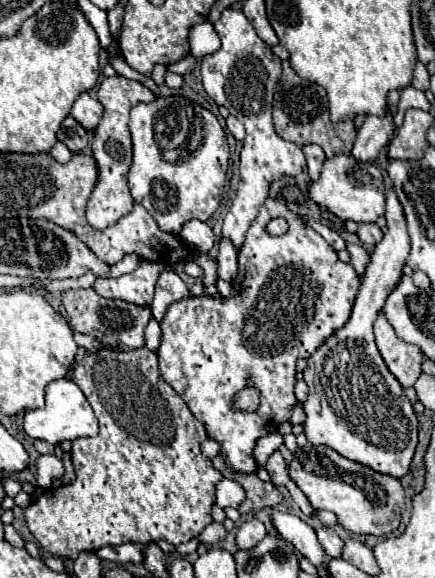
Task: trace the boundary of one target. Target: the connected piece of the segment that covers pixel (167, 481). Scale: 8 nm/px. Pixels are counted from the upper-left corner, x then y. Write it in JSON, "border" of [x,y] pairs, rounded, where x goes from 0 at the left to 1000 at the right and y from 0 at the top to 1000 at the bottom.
{"border":[[[338,602],[301,609],[209,609],[172,633],[168,661],[205,692],[228,727],[228,751],[209,761],[168,761],[163,796],[177,827],[154,841],[108,848],[57,879],[67,920],[94,948],[131,965],[172,969],[182,955],[214,955],[255,941],[347,941],[384,934],[407,945],[448,931],[490,903],[485,879],[494,872],[494,841],[508,820],[490,813],[480,792],[462,789],[457,768],[476,761],[471,737],[448,727],[421,689],[370,654],[356,609]]]}

